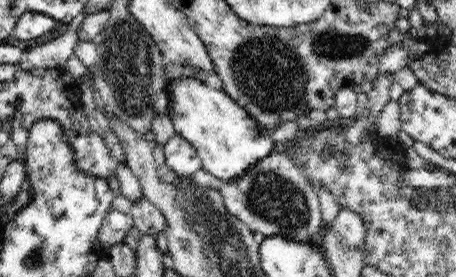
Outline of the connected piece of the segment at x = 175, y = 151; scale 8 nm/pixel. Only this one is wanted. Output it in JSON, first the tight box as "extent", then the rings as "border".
{"extent":[163,136,202,178],"border":[[[172,136],[163,147],[166,167],[177,174],[178,177],[186,178],[202,170],[202,162],[193,145],[182,136]]]}

